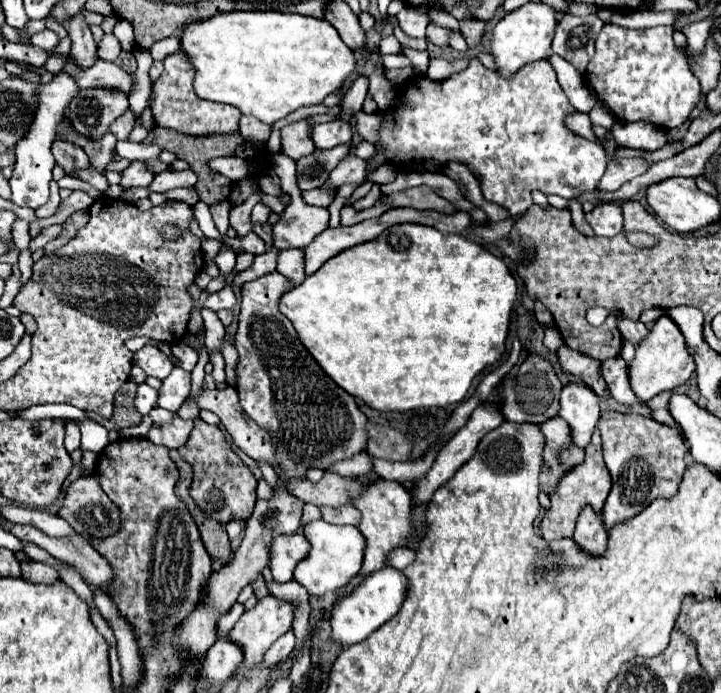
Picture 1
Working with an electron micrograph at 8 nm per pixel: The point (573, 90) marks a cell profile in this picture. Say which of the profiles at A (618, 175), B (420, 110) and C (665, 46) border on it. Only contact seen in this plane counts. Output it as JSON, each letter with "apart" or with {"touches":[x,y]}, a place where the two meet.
{"A":"apart","B":{"touches":[560,86]},"C":{"touches":[591,88]}}

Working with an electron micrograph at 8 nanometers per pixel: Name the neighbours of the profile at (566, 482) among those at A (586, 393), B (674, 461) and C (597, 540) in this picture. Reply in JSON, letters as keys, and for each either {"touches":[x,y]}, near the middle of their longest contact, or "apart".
{"A":{"touches":[591,438]},"B":{"touches":[605,466]},"C":{"touches":[580,512]}}

